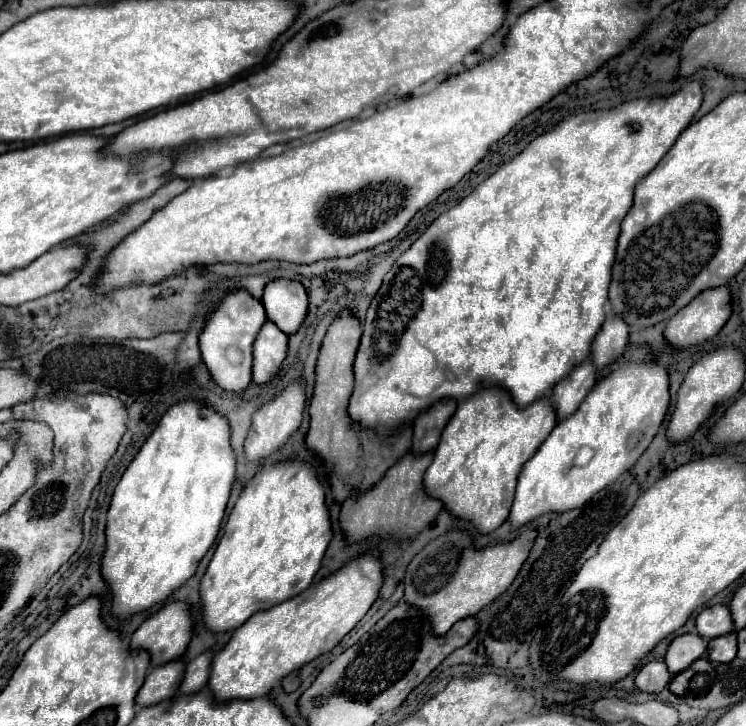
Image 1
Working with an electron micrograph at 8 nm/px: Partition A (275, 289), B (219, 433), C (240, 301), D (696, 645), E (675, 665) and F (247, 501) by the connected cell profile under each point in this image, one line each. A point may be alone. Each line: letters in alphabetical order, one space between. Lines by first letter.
A
B
C
D E
F

